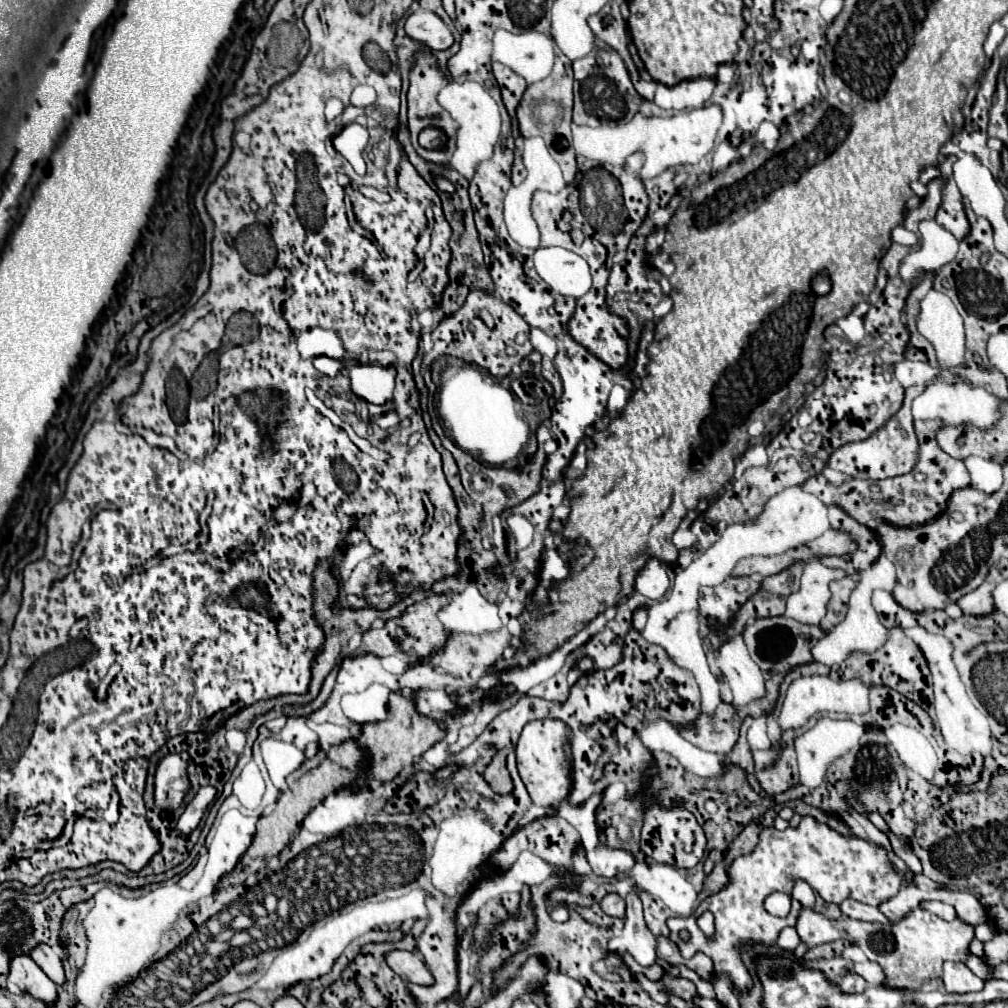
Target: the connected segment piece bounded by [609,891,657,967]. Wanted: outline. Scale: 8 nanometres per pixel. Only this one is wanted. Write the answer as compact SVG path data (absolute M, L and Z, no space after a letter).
M631 891L625 897L625 901L627 901L625 927L623 927L623 933L619 937L611 939L609 949L615 955L629 953L639 965L651 967L651 965L657 963L657 955L655 955L657 941L655 941L655 935L645 925L639 895L635 891Z

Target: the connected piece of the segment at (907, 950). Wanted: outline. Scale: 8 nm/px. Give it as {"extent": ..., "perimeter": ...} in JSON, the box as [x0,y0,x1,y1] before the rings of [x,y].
{"extent":[795,909,973,987],"perimeter":[[[801,909],[795,929],[801,943],[805,943],[809,949],[841,937],[853,939],[871,961],[877,961],[883,967],[887,987],[921,987],[923,981],[941,977],[943,963],[965,961],[969,957],[969,943],[973,941],[973,927],[961,923],[961,919],[947,923],[925,909],[915,909],[909,913],[909,917],[891,925],[865,923],[849,917],[839,917],[837,921],[833,921],[817,911]]]}

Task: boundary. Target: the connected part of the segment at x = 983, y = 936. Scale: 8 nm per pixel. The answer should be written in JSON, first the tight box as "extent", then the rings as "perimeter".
{"extent":[975,921,995,941],"perimeter":[[[985,921],[985,923],[981,923],[981,925],[977,925],[975,927],[975,937],[979,939],[979,941],[989,941],[991,937],[995,935],[995,927],[993,927],[993,923],[989,923],[989,921]]]}

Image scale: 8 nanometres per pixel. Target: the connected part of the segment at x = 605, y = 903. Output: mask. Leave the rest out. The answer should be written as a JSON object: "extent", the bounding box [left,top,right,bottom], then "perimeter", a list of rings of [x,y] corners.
{"extent":[601,893,625,919],"perimeter":[[[619,893],[605,895],[605,899],[601,901],[601,909],[611,917],[617,917],[617,919],[625,917],[625,901],[623,901],[623,897]]]}

